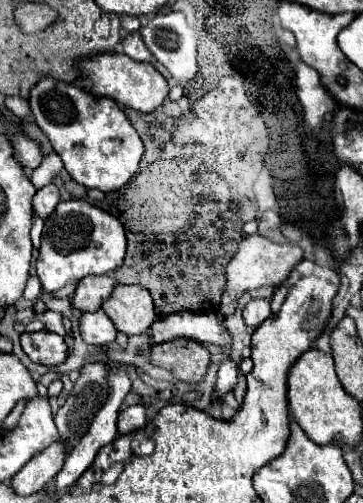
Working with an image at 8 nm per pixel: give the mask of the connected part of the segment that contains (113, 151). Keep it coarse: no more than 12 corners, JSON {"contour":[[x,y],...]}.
{"contour":[[42,77],[36,125],[76,183],[108,193],[144,145],[112,99]]}

